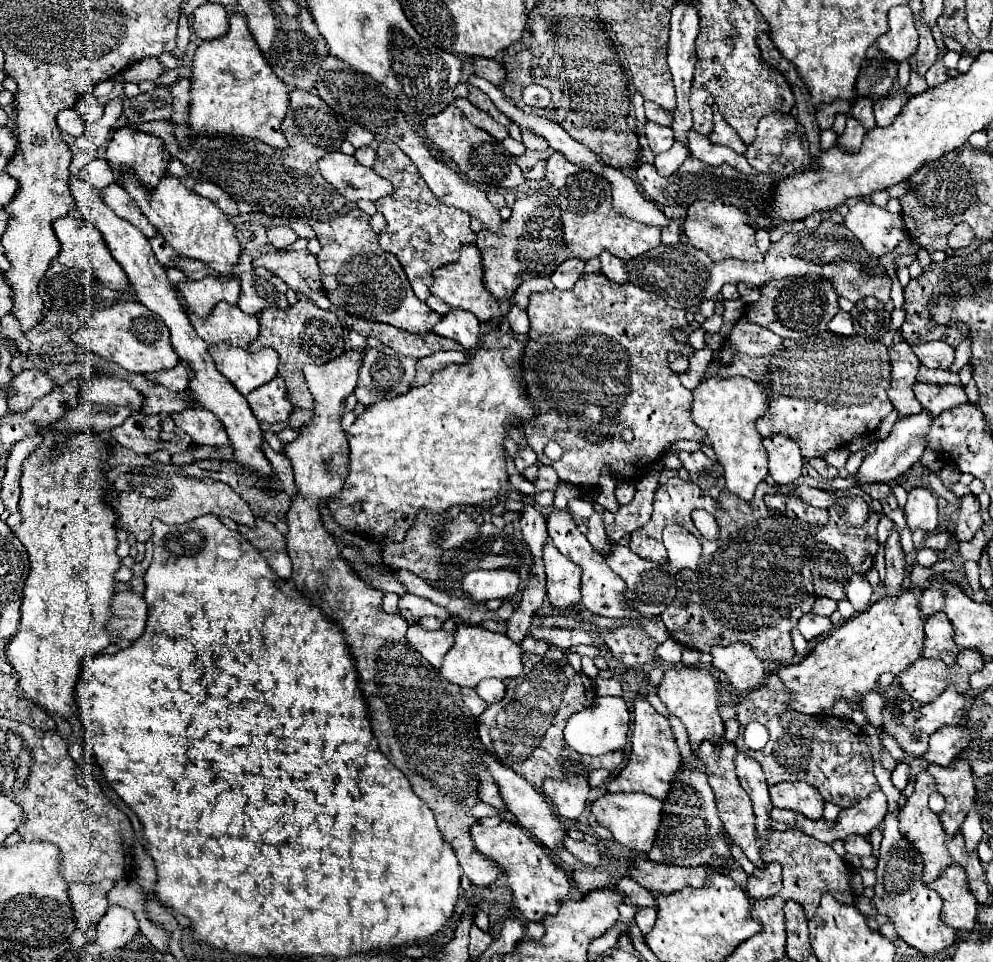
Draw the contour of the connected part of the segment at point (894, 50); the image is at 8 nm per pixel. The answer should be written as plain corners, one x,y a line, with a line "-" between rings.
908,5
892,7
888,11
890,31
878,39
878,49
892,61
902,63
918,47
918,31
914,27
914,13

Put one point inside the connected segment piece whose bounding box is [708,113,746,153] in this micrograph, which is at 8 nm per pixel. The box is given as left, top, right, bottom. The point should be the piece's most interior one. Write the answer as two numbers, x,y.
723,134

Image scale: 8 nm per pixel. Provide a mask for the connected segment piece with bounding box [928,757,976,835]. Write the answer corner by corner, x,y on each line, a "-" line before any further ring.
956,759
952,765
940,769
940,765
928,765
928,773
938,783
938,793
946,799
946,809
940,813
944,831
954,835
960,829
970,805
974,803
976,787
968,759

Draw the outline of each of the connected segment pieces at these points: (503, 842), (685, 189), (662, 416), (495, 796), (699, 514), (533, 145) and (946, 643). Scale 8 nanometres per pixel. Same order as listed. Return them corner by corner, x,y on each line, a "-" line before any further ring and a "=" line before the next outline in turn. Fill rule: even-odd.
502,821
498,827
484,827
480,823
470,827
476,849
488,859
496,861
508,877
512,889
512,909
520,911
530,921
542,921
546,915
554,915
560,903
568,897
570,881
562,869
552,861
542,845
532,841
518,825
=
688,157
684,161
684,165
670,177
662,177
658,175
656,167
650,165
650,163
640,163
638,165
638,183
644,191
644,197
648,201
654,201
658,205
682,205
682,207
688,207
692,205
694,201
714,201
714,199
720,199
728,205
734,205
738,207
740,211
744,213
762,213
764,209
770,207
772,199
774,199
774,191
776,191
776,183
778,179
768,175
768,173
760,173
760,175
748,175
748,173
740,173
738,169
732,169
730,165
718,165
718,167
712,167
712,165
704,165
702,161
694,159
694,157
=
584,273
576,281
574,289
532,293
528,317
530,333
524,379
528,393
534,399
536,419
524,427
524,433
528,435
528,443
536,451
538,461
546,465
550,465
550,459
544,455
544,445
548,441
556,441
564,449
562,459
552,463
562,481
594,491
598,487
602,469
618,475
614,477
618,481
634,477
640,479
662,459
672,443
680,439
706,439
704,429
696,427
690,419
692,393
680,383
678,373
670,369
668,359
668,353
680,353
684,359
690,359
694,353
688,341
676,341
672,337
672,329
676,325
688,327
684,309
676,311
662,297
656,297
630,283
616,285
602,273
-
624,429
632,429
632,443
622,439
620,433
=
488,771
480,773
480,795
478,795
478,799
488,803
488,805
494,805
496,809
506,809
504,799
500,797
500,791
496,789
496,781
492,781
492,775
=
698,509
698,511
692,513
692,519
694,519
696,529
698,529
704,537
708,537
708,539
716,539
716,537
718,537
718,523
716,523
716,519
714,519
710,513
=
522,129
522,143
534,151
542,151
549,147
548,143
544,141
544,137
536,137
536,133
528,133
526,129
=
934,613
932,617
926,619
924,631
926,631
926,641
922,657
936,657
942,659
946,665
952,665
960,649
954,643
954,629
948,617
944,617
944,613

